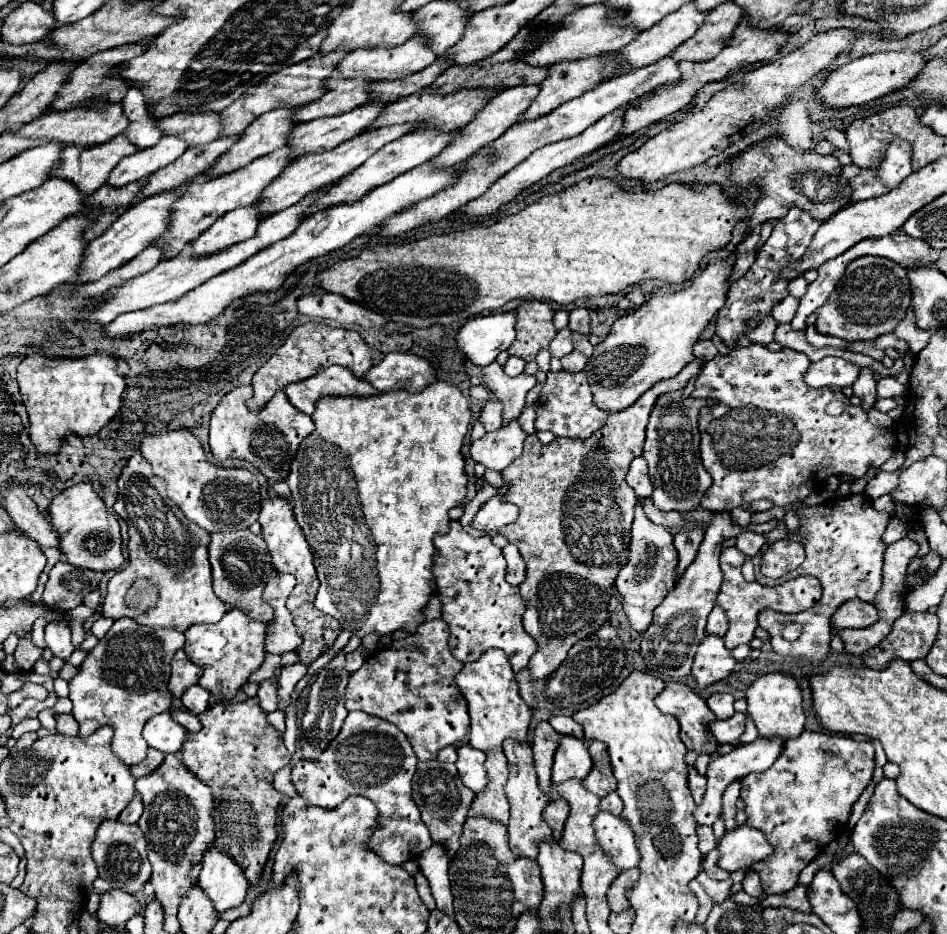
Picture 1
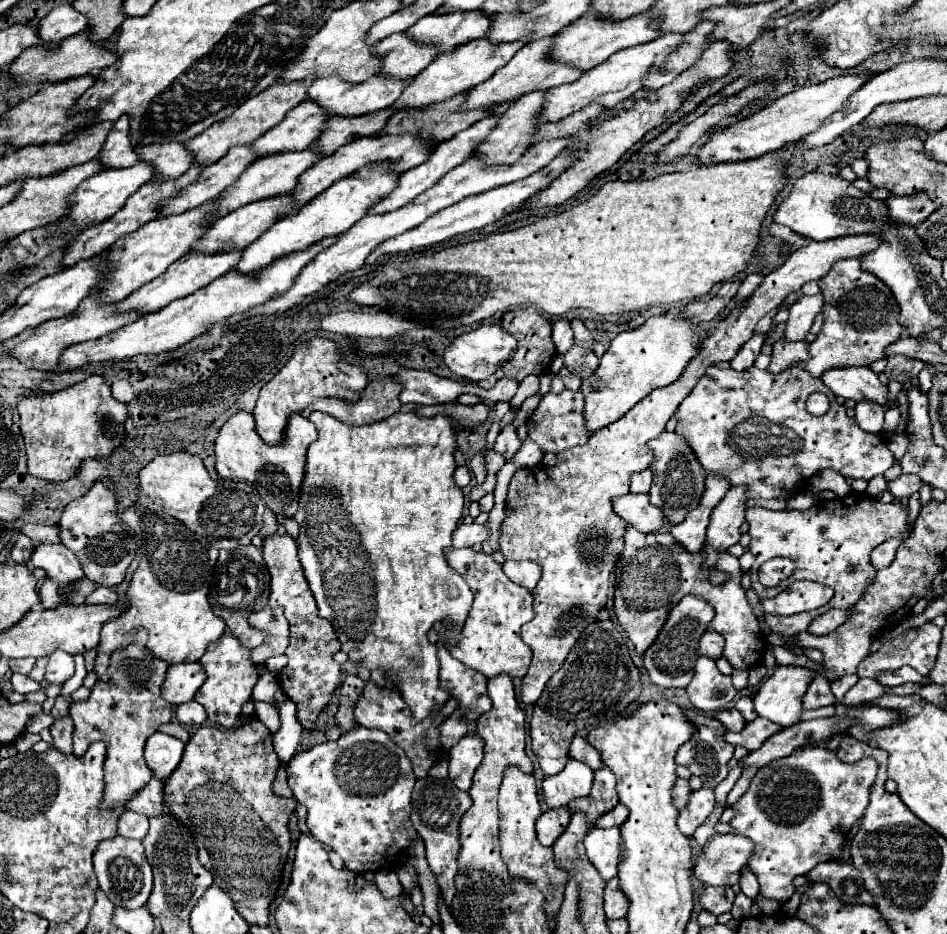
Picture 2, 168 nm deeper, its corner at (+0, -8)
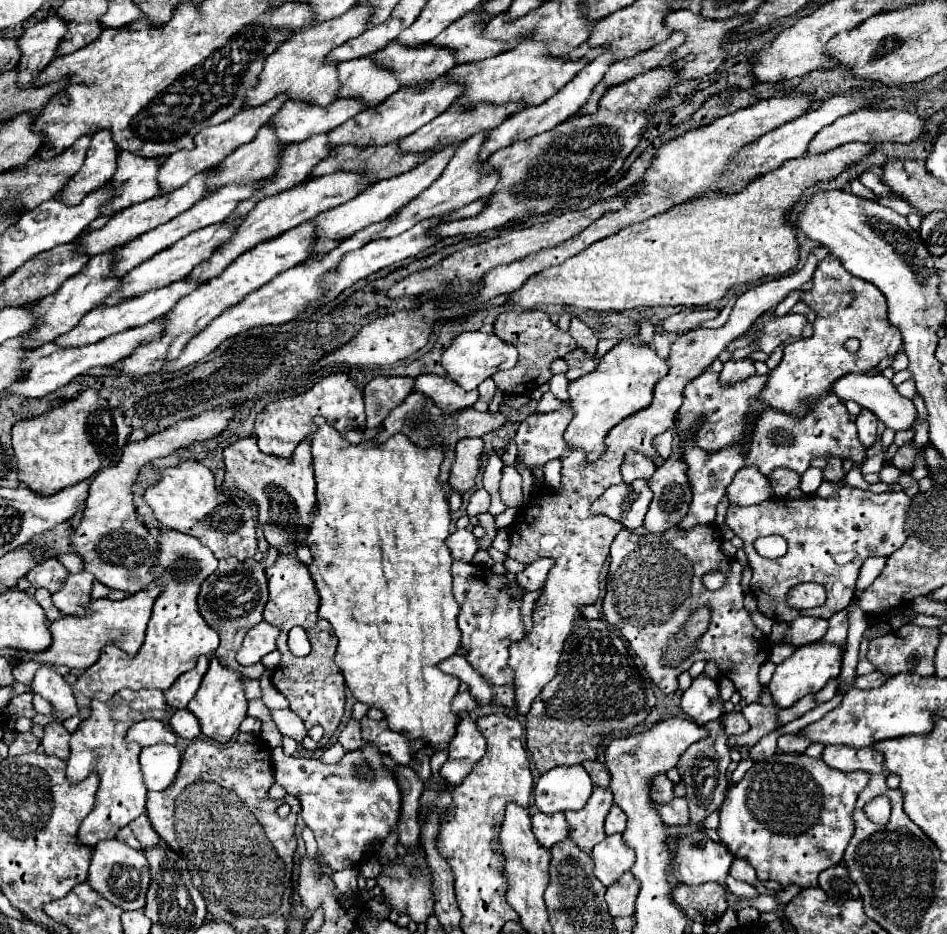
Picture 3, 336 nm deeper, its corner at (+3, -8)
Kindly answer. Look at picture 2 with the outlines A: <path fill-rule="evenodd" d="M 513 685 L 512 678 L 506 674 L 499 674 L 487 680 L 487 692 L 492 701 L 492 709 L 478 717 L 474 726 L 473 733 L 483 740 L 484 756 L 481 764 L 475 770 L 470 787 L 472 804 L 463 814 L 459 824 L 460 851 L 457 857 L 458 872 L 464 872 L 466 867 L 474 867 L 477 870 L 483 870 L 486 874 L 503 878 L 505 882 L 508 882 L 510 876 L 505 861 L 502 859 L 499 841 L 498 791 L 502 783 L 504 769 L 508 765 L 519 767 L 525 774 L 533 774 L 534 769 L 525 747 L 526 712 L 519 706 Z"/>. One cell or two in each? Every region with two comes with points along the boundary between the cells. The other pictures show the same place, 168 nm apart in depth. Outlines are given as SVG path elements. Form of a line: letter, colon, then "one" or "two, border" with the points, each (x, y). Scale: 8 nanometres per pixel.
A: one

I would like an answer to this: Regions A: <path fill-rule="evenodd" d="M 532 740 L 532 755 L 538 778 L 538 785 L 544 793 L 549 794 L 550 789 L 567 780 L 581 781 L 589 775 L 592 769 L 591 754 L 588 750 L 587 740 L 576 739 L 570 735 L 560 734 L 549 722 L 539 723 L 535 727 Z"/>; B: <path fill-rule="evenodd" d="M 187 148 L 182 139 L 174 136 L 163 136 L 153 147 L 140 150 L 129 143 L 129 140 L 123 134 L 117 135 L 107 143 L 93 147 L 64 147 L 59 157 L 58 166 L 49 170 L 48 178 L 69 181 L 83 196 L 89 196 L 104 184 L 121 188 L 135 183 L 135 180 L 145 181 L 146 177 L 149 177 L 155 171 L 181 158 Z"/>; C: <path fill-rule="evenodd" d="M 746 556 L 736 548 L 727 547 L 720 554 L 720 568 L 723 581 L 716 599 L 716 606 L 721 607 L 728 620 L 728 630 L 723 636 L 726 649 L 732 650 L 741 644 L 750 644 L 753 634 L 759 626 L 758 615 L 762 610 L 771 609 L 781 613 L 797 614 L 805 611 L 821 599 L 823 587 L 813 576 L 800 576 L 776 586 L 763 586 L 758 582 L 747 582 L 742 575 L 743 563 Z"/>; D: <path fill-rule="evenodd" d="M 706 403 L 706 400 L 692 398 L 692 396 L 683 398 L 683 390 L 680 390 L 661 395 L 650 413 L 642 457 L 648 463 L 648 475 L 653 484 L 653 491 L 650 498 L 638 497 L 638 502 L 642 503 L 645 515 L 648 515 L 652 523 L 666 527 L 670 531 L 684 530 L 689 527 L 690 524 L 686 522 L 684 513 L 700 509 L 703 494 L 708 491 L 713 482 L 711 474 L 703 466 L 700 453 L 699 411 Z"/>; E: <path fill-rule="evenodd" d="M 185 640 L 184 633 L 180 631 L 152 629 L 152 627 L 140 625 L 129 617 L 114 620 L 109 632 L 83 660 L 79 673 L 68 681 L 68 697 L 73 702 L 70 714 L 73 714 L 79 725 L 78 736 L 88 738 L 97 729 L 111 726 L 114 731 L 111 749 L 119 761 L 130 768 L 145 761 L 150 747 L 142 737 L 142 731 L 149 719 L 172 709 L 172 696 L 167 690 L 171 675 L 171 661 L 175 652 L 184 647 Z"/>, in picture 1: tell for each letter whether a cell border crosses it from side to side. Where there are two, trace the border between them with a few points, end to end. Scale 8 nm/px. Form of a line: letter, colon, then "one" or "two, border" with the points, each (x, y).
A: two, border (560, 734), (551, 767), (550, 781), (553, 786)
B: two, border (139, 150), (125, 156), (108, 174), (106, 183)
C: one
D: two, border (650, 498), (662, 510), (676, 510), (683, 514)
E: one

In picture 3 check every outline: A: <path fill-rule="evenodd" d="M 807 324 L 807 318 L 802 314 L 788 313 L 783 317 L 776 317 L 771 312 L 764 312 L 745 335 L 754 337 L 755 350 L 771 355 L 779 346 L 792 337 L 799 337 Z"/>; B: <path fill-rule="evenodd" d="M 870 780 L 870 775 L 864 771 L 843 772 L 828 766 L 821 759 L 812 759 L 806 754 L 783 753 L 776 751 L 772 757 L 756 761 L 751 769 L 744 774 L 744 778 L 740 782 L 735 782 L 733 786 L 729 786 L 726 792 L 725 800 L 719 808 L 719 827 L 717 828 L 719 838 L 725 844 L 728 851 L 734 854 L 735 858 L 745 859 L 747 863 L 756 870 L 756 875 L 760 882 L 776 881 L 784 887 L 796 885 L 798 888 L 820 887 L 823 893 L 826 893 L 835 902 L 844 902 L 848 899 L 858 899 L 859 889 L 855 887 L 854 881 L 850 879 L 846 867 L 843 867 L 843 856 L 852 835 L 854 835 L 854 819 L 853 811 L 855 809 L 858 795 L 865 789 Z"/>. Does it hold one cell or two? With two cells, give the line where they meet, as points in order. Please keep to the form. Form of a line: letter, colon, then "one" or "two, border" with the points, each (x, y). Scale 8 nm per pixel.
A: one
B: two, border (841, 863), (828, 866), (822, 870), (818, 874), (817, 883), (819, 885)

